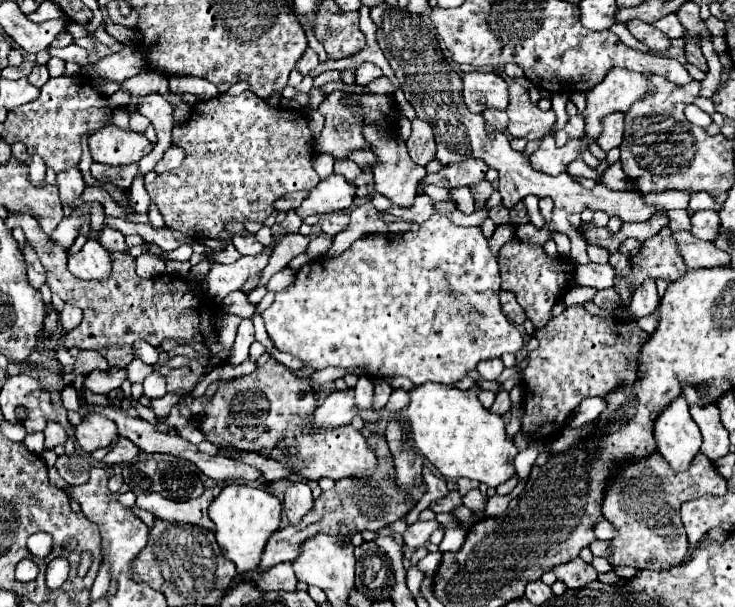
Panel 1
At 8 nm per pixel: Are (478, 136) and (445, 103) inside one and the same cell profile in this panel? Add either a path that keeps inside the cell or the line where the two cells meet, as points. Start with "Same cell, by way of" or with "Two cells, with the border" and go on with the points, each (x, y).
Same cell, by way of (461, 116)

